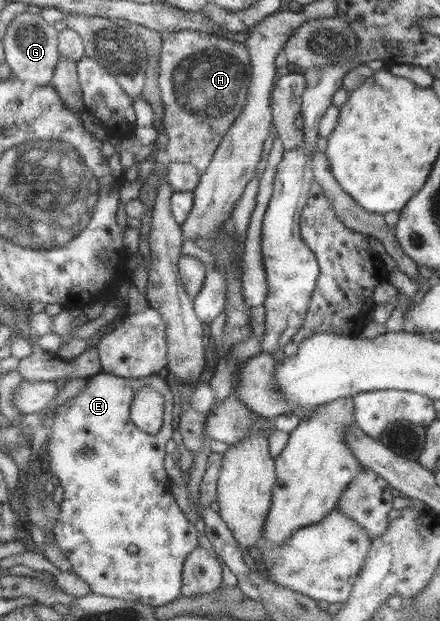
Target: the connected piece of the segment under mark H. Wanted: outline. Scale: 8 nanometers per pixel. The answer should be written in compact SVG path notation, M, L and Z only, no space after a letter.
M195 30L162 32L162 38L161 91L165 104L162 131L170 139L165 157L169 162L189 163L202 174L248 99L252 79L248 50L244 43Z

